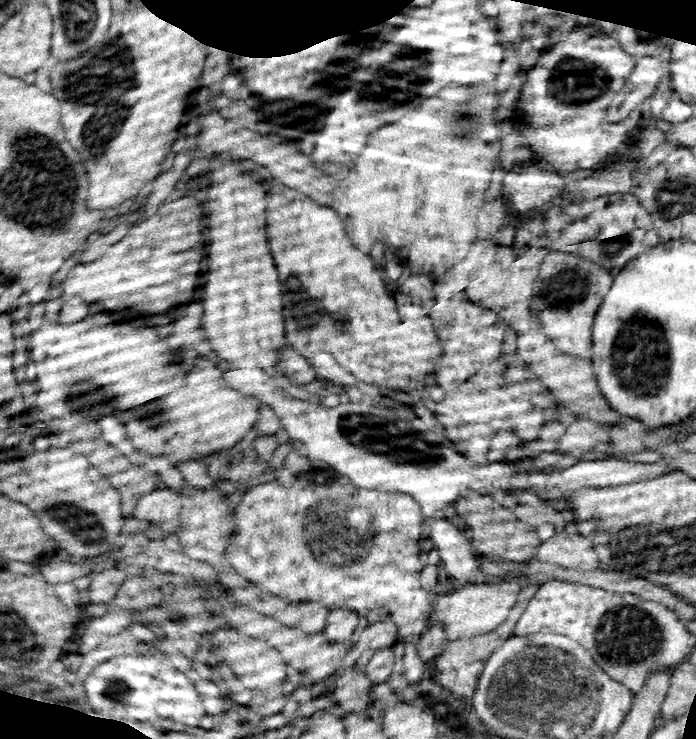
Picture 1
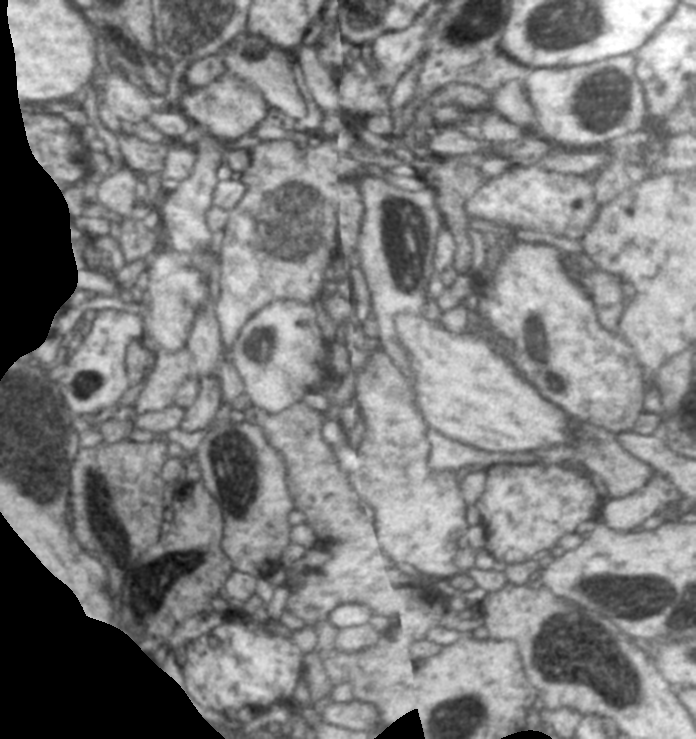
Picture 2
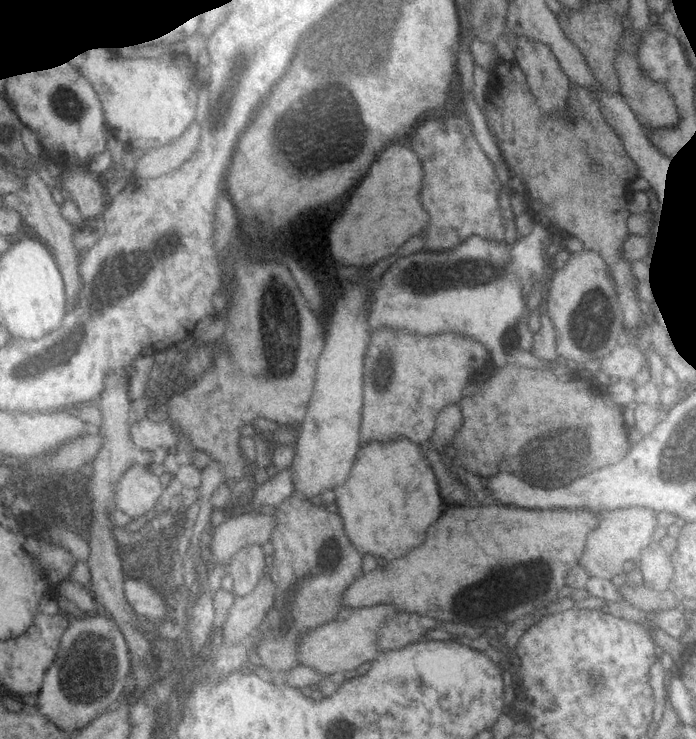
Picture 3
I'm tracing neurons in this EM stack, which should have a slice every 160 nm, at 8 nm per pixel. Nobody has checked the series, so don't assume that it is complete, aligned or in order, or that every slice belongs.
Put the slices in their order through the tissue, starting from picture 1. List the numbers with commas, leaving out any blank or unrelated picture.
1, 2, 3

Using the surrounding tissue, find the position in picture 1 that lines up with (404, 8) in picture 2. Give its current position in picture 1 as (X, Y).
(642, 503)

